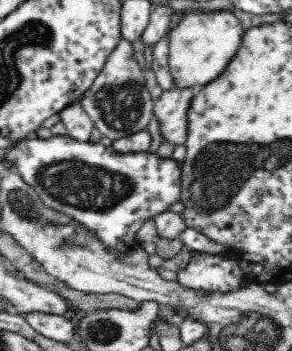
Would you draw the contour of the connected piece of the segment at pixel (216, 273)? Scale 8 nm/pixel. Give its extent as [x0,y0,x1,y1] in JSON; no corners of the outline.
[178,252,244,293]

